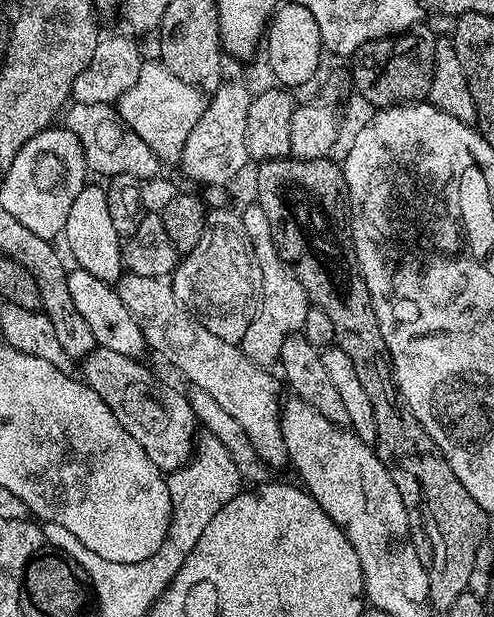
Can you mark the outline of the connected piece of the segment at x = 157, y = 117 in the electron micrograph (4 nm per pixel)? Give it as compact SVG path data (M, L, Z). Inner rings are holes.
M159 59L145 60L138 71L138 79L118 100L118 112L125 125L138 135L161 162L179 162L186 135L194 131L194 123L202 119L206 97L190 83L182 83Z

